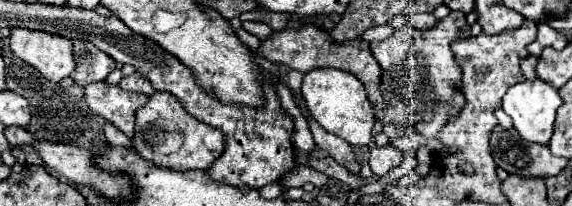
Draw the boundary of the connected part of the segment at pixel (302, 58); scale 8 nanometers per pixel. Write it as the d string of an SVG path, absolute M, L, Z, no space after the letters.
M305 24L301 28L285 28L279 32L273 32L269 38L265 38L257 50L263 58L267 58L269 62L275 64L285 64L291 70L299 70L299 72L311 72L315 68L339 68L345 72L351 72L353 76L357 76L363 86L365 92L369 96L369 100L375 106L383 106L383 96L379 90L379 80L381 80L381 70L377 60L373 58L371 50L369 50L369 42L365 42L363 38L355 38L351 42L333 42L331 36L313 26L313 24Z

